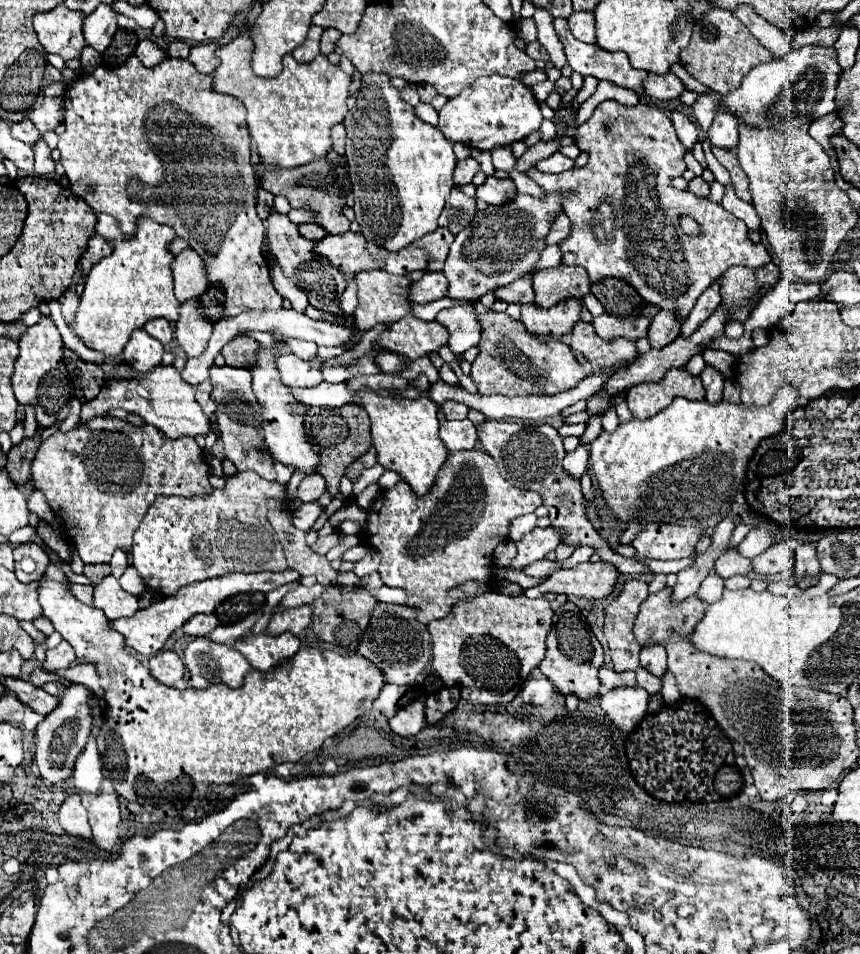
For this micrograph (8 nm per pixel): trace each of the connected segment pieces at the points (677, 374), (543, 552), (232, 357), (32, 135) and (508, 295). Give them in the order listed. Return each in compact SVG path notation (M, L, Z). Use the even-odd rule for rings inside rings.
M673 368L661 382L637 384L627 392L627 404L635 418L647 420L667 408L671 400L703 400L705 390L699 376L691 376L685 368Z
M535 528L523 540L517 542L517 556L511 560L507 570L523 572L529 564L543 560L551 550L559 546L561 534L553 528Z
M235 336L229 344L223 346L221 354L223 354L227 366L251 370L253 364L255 364L257 350L259 350L259 344L253 338L249 338L249 336Z
M29 118L23 120L23 122L13 124L11 126L11 134L13 134L17 140L27 142L27 144L33 144L33 142L37 142L37 140L41 138L41 134L35 130L35 126L33 126L33 122L31 122Z
M513 280L511 284L503 286L503 288L495 288L495 298L497 300L503 300L507 304L531 304L535 294L533 294L533 286L531 286L531 280Z

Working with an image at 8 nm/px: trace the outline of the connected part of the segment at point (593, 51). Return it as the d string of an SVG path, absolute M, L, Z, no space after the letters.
M555 18L555 20L553 20L553 26L555 26L555 32L557 32L559 40L563 42L563 48L565 48L565 54L567 54L567 62L569 62L569 66L571 66L573 72L577 72L577 74L581 74L581 76L595 76L597 80L609 80L609 82L613 82L613 84L617 84L617 86L623 86L623 88L629 88L629 90L633 90L633 92L643 94L641 82L645 80L645 76L647 76L649 72L633 68L623 52L607 52L607 50L601 50L597 44L579 42L577 38L573 38L573 34L569 32L567 20L563 20L563 18Z

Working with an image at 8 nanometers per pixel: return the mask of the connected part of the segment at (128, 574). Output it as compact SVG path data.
M129 566L125 570L125 574L119 578L119 584L125 592L133 594L133 596L139 596L143 590L145 590L145 584L143 584L143 578L139 576L139 572L135 572L133 566Z

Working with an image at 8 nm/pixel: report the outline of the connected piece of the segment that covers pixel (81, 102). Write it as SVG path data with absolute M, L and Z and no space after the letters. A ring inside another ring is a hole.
M129 56L119 68L105 68L99 66L95 68L91 74L81 74L77 80L73 80L73 84L67 88L65 96L63 96L63 104L65 104L65 134L59 136L59 152L61 152L61 164L65 168L65 174L69 178L71 184L71 192L79 198L83 198L95 214L105 212L109 216L113 216L119 224L119 228L123 228L123 232L127 234L135 234L135 224L139 218L147 216L159 224L171 224L173 230L177 232L177 236L185 238L187 244L199 252L203 264L205 264L205 272L207 272L207 286L209 288L219 288L225 294L225 302L223 302L223 314L227 318L233 318L245 310L281 310L283 308L283 296L279 296L273 286L271 286L271 278L269 278L269 262L261 252L261 244L265 238L265 226L261 222L261 218L255 212L255 202L257 202L257 178L255 178L255 170L251 166L251 136L247 130L247 122L245 122L245 108L243 104L227 94L217 94L211 90L213 88L213 76L201 74L195 70L195 66L189 60L163 60L153 68L147 68L139 62L137 56Z

